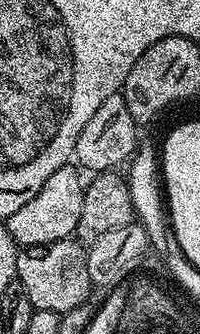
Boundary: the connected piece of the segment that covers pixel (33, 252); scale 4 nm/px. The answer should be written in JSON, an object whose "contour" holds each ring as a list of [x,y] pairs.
{"contour":[[[77,239],[23,248],[16,259],[16,279],[28,291],[28,299],[32,299],[35,309],[47,309],[59,315],[80,307],[80,303],[92,297],[86,249]]]}

